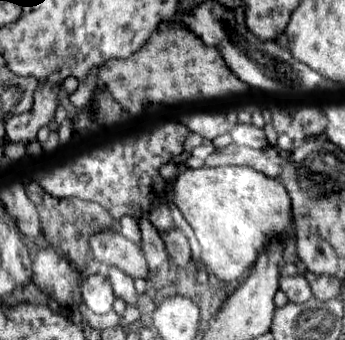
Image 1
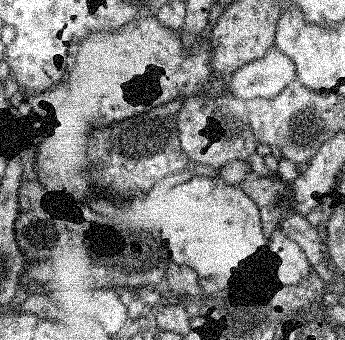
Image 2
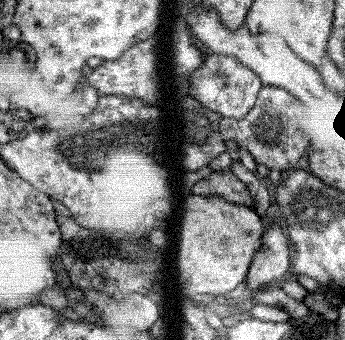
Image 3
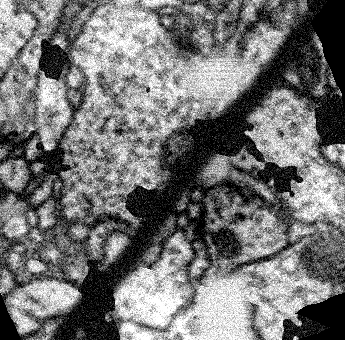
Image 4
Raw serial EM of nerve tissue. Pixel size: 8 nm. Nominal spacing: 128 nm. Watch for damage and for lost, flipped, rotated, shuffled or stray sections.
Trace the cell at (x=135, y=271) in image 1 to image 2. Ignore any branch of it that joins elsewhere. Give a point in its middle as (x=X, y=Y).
(x=173, y=319)

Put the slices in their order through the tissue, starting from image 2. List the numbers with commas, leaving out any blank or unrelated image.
2, 3, 1, 4

